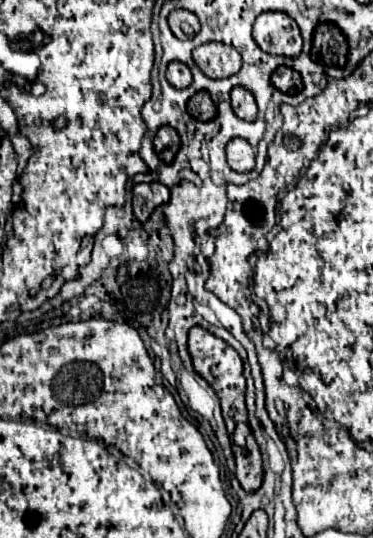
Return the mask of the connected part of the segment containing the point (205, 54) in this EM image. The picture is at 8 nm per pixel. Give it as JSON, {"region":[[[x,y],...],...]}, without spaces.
{"region":[[[207,42],[193,50],[193,60],[209,78],[227,78],[239,72],[241,54],[223,42]]]}

